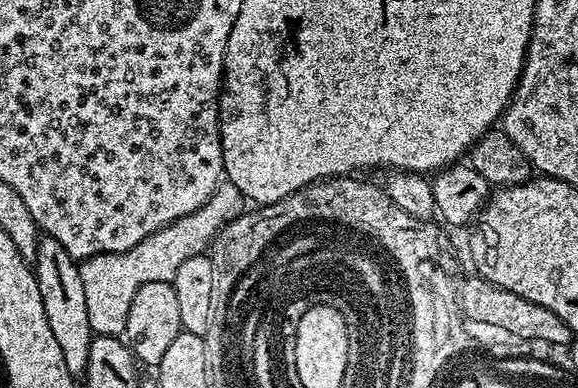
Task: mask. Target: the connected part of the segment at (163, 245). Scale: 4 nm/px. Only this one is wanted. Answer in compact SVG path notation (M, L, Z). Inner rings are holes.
M221 180L210 200L192 214L174 220L158 232L146 236L134 248L126 252L96 254L79 263L82 288L86 291L86 313L90 316L93 335L110 334L120 336L126 328L126 316L130 312L130 300L142 284L151 282L175 283L178 268L194 256L204 254L211 247L217 232L226 222L233 222L239 214L245 213L246 199L238 192L235 183Z

